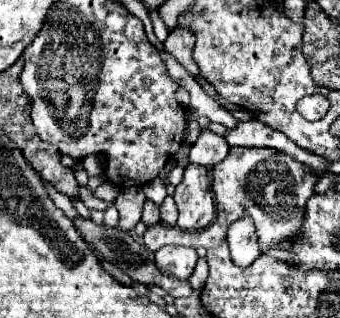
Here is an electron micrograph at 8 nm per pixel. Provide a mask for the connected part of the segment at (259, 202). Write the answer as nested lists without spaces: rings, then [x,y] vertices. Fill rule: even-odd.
[[[231,148],[227,158],[215,166],[215,180],[213,180],[213,192],[215,192],[215,220],[205,230],[189,234],[187,230],[181,230],[177,226],[167,226],[159,222],[157,226],[147,228],[143,242],[149,250],[159,250],[161,246],[191,246],[191,248],[213,248],[219,244],[219,240],[225,238],[227,228],[231,222],[251,216],[259,234],[259,248],[271,250],[279,240],[285,240],[287,236],[295,236],[299,232],[299,220],[303,220],[303,204],[313,196],[313,186],[317,182],[317,176],[313,172],[293,160],[291,156],[277,152],[273,148]]]

